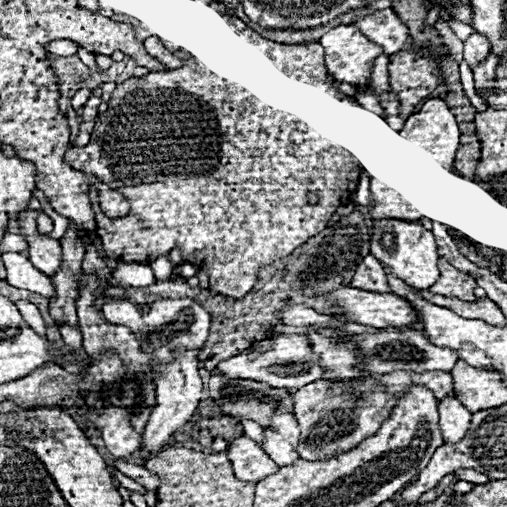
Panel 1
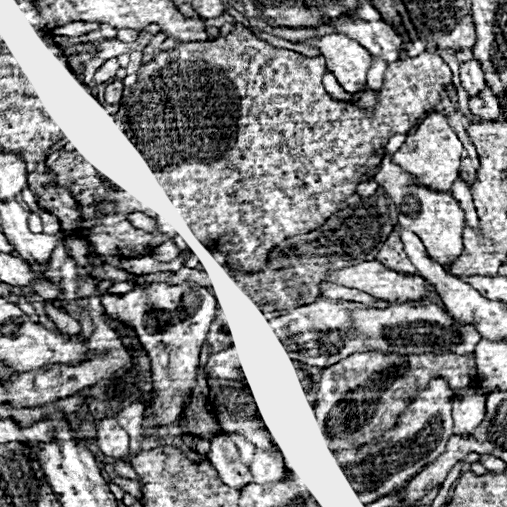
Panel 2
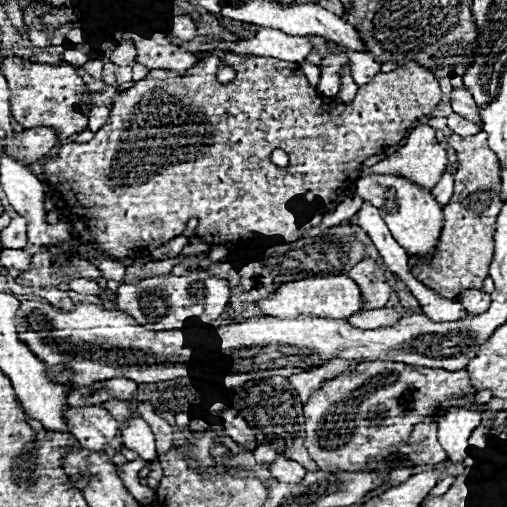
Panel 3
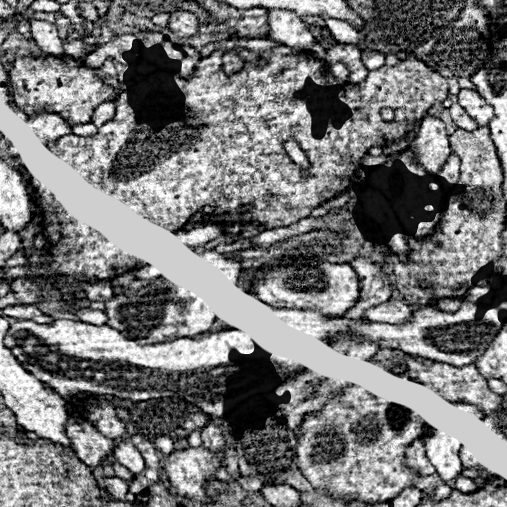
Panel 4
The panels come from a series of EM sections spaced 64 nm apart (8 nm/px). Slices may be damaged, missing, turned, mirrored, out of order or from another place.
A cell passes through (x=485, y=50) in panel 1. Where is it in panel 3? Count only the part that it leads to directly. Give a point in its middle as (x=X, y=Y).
(x=463, y=103)

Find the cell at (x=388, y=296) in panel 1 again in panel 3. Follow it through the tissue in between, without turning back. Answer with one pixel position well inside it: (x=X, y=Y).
(x=337, y=297)

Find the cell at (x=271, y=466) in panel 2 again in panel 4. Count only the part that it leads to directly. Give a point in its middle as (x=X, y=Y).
(x=281, y=496)

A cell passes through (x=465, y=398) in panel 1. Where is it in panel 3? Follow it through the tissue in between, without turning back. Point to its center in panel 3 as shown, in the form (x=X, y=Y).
(x=506, y=364)

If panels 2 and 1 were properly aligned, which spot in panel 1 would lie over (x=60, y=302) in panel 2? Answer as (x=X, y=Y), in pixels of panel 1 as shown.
(x=64, y=307)

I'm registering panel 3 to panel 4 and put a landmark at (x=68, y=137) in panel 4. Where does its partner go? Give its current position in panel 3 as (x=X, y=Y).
(x=61, y=146)

